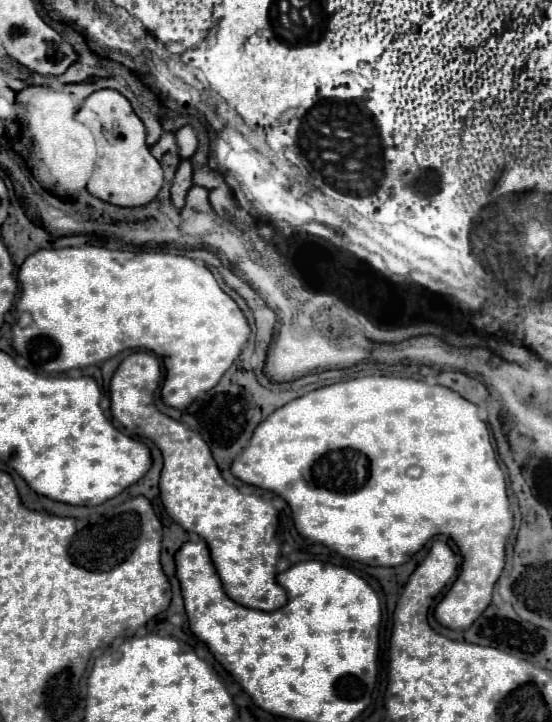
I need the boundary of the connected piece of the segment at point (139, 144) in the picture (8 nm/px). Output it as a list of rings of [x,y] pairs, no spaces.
[[[113,89],[99,90],[85,99],[75,118],[91,128],[97,142],[97,164],[87,182],[89,194],[125,208],[149,204],[163,186],[163,170],[145,144],[145,126],[133,112],[129,100]]]

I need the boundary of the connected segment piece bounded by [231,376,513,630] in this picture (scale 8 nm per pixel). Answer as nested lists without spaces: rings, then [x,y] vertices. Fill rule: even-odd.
[[[361,376],[361,378],[347,380],[347,382],[317,388],[313,392],[307,392],[305,396],[299,396],[299,398],[287,402],[285,406],[277,408],[271,416],[267,416],[255,428],[255,432],[249,440],[249,446],[245,446],[241,456],[237,456],[233,460],[231,472],[239,480],[243,480],[251,486],[259,486],[259,488],[279,494],[289,504],[295,528],[301,536],[321,542],[321,544],[329,546],[331,550],[335,550],[337,554],[341,554],[349,560],[367,564],[367,566],[399,566],[401,562],[407,562],[415,552],[419,552],[421,546],[435,534],[449,536],[459,546],[463,564],[457,579],[446,591],[441,602],[435,606],[435,620],[451,630],[467,630],[477,620],[477,616],[489,606],[493,586],[505,564],[505,540],[513,530],[513,514],[509,508],[505,476],[495,460],[495,452],[489,442],[487,424],[483,420],[479,420],[477,406],[467,402],[465,398],[461,398],[457,392],[443,388],[443,386],[429,386],[421,380],[395,378],[395,376]]]

